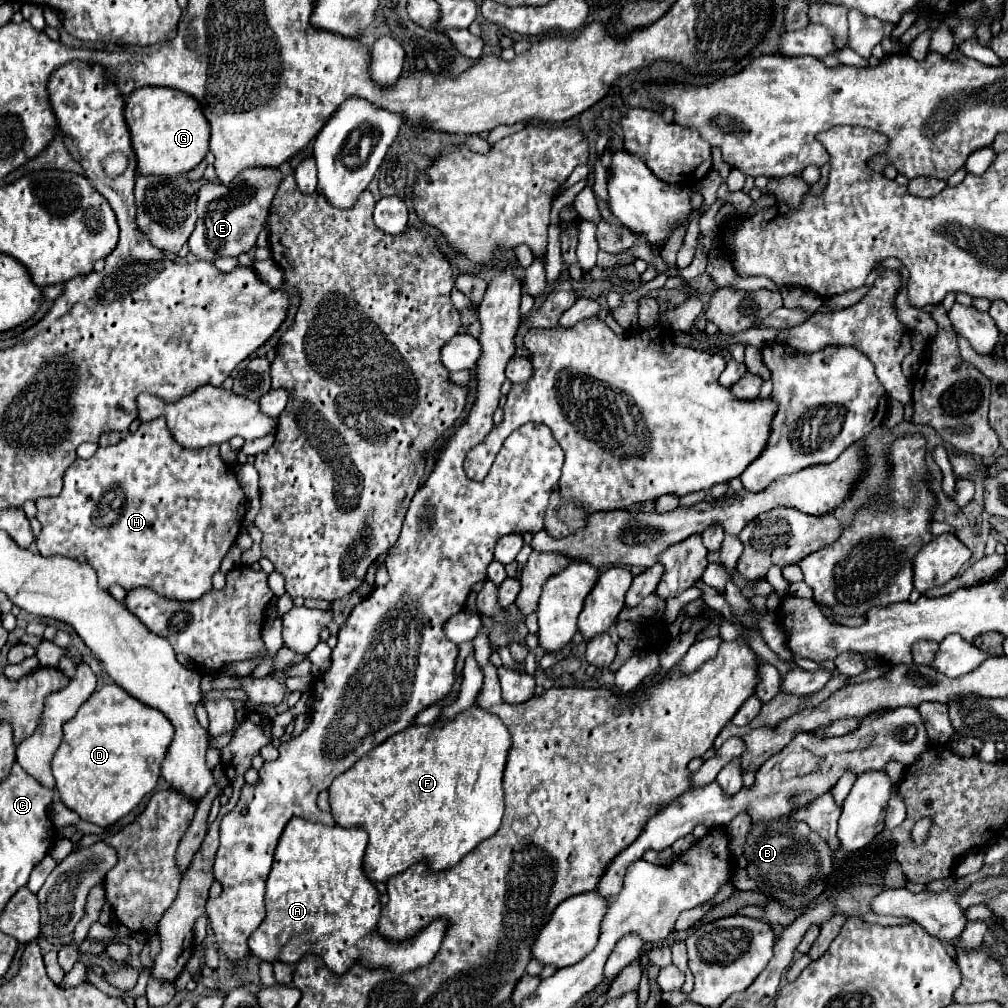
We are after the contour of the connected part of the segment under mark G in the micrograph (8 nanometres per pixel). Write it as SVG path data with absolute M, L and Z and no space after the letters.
M163 86L137 88L125 104L127 126L133 134L137 172L141 176L175 176L195 168L209 152L211 128L199 102L185 92Z

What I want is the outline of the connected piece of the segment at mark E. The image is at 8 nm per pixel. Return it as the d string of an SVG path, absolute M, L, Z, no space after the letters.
M247 168L235 176L229 186L207 182L199 190L197 198L197 226L189 238L189 250L211 262L217 256L239 256L255 246L257 234L263 230L263 220L275 198L275 192L283 176L279 168Z

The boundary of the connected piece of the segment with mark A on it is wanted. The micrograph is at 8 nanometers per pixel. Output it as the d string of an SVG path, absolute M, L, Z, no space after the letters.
M291 818L285 826L277 850L273 868L267 878L265 906L267 916L261 926L251 934L249 948L253 956L265 962L285 962L297 964L305 954L317 954L337 976L343 976L353 964L363 964L371 970L391 970L395 974L413 972L419 966L425 966L439 952L441 942L447 932L445 920L433 920L417 934L417 944L413 940L393 942L377 932L379 922L379 892L373 882L363 874L363 854L367 846L367 832L363 828L343 828L343 826L325 826L319 822L309 822L305 818Z

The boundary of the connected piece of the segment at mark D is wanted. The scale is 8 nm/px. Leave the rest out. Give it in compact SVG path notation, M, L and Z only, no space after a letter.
M107 684L79 708L77 716L63 726L63 740L53 754L51 770L57 780L57 792L61 802L79 814L81 820L97 826L111 826L129 814L145 794L149 794L159 780L161 760L173 740L171 722L155 708L145 706L117 684Z

